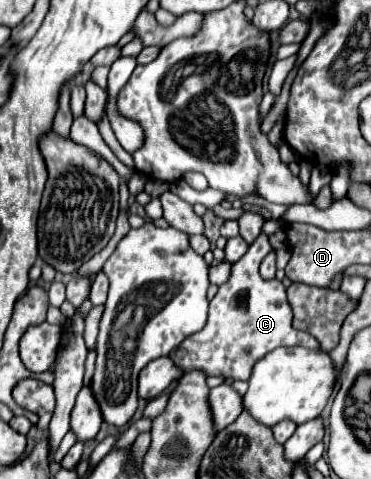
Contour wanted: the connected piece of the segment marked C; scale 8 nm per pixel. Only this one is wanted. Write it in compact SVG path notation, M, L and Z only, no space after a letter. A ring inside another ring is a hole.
M262 232L250 244L250 248L244 254L244 258L240 258L236 264L232 264L228 282L224 282L218 288L216 296L210 302L206 326L200 332L188 336L180 346L176 346L172 350L172 360L184 372L204 370L208 376L226 376L226 378L232 378L232 380L248 380L250 374L252 374L254 362L264 358L274 348L280 348L280 346L302 346L302 348L310 348L310 350L320 348L318 342L310 334L304 334L304 332L292 328L292 310L290 310L290 304L286 300L286 288L282 286L282 282L278 282L276 278L264 280L258 274L258 266L260 266L262 258L268 254L268 250L272 250L272 246L268 244L268 236Z

